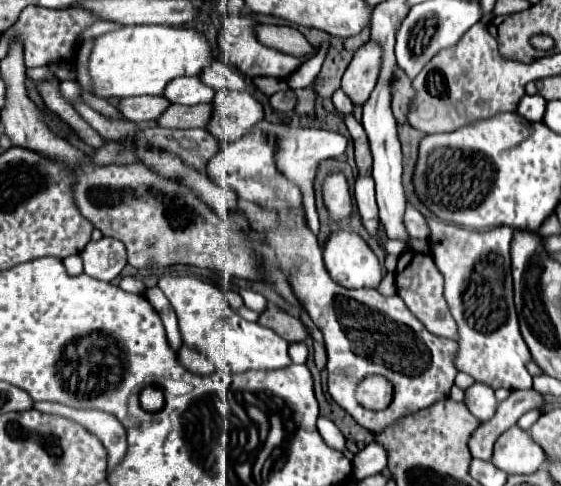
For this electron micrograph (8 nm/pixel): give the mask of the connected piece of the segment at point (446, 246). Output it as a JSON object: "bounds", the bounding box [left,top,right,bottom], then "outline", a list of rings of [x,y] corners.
{"bounds":[427,217,533,389],"outline":[[[427,217],[427,225],[433,261],[445,277],[445,299],[461,331],[459,371],[473,375],[475,381],[487,383],[493,389],[531,389],[533,377],[527,371],[527,363],[533,361],[533,357],[521,337],[513,305],[509,261],[513,229],[497,227],[491,231],[469,231],[437,217]]]}

